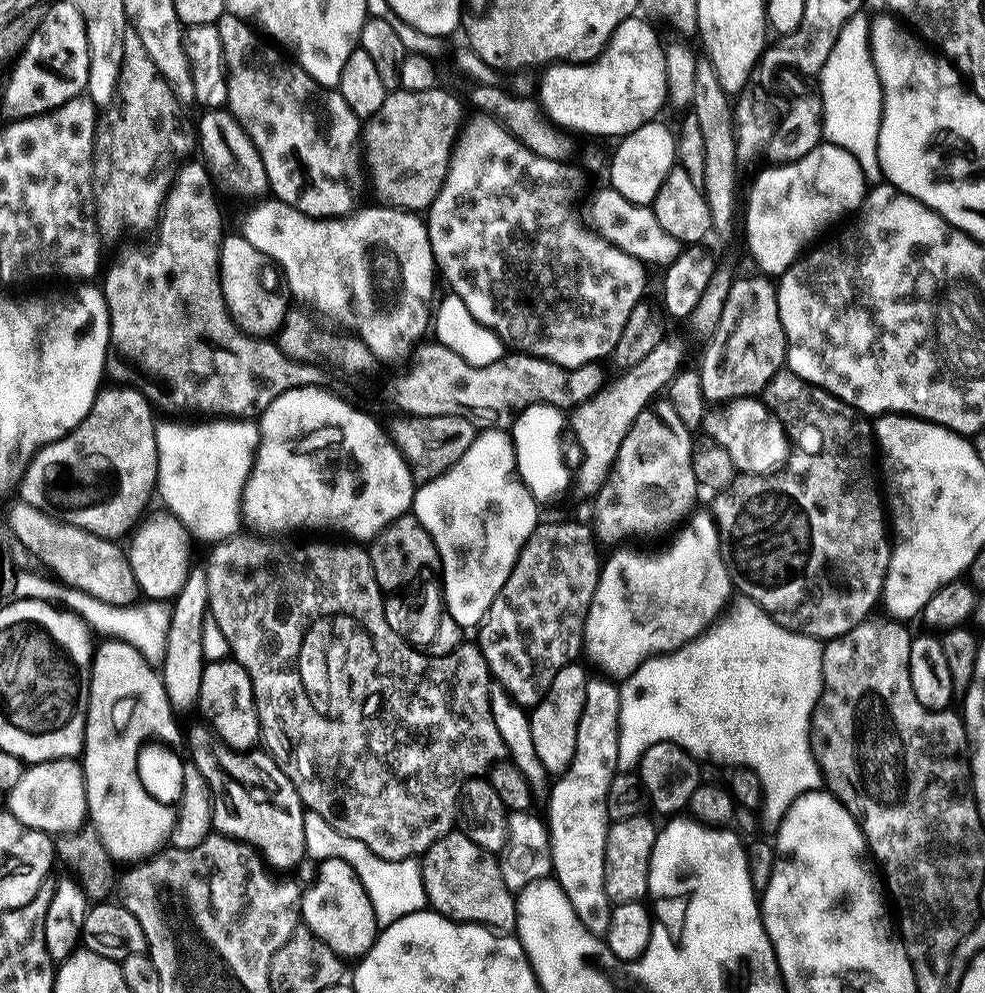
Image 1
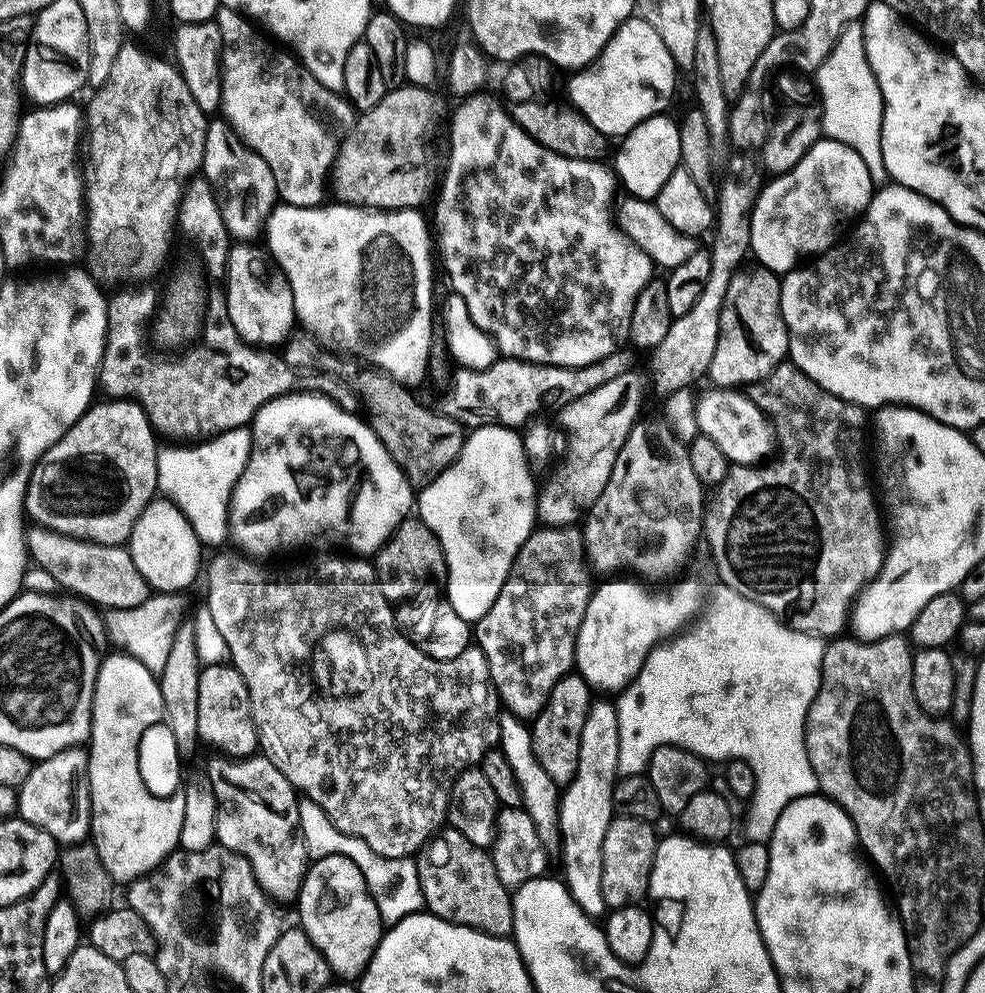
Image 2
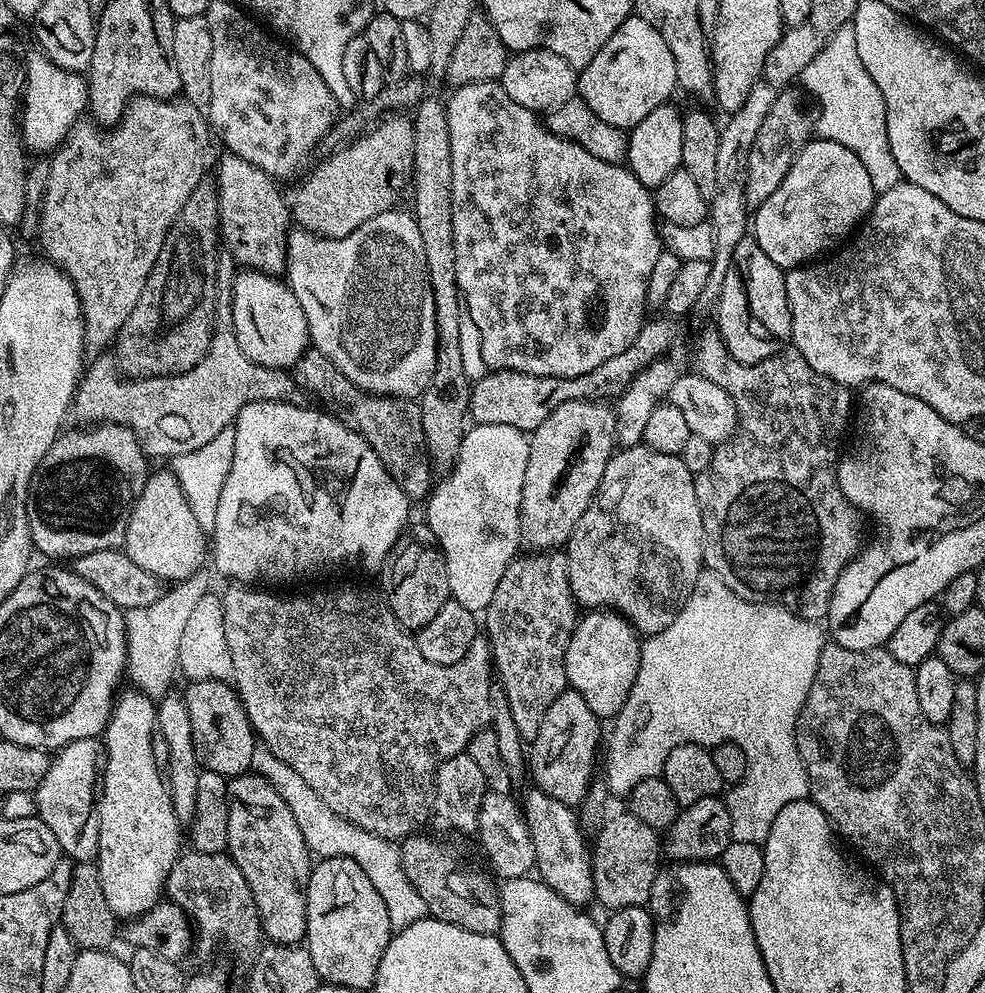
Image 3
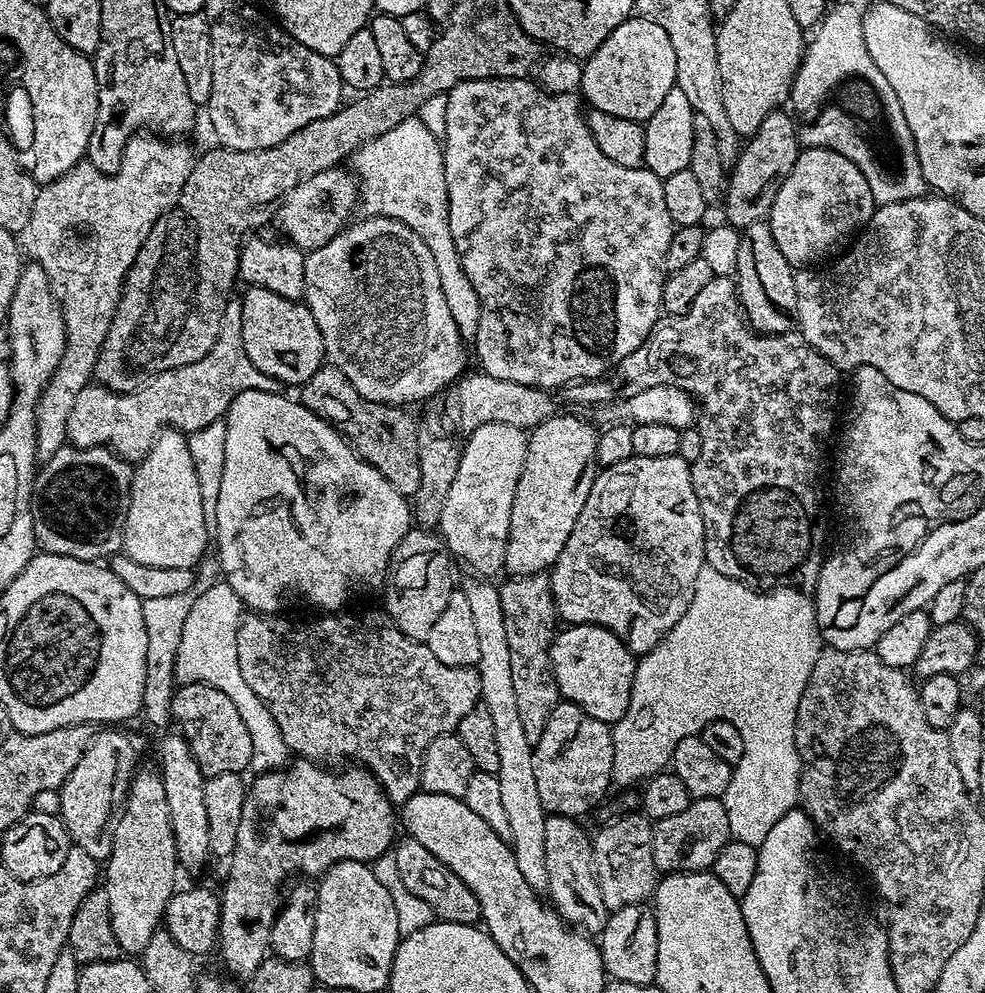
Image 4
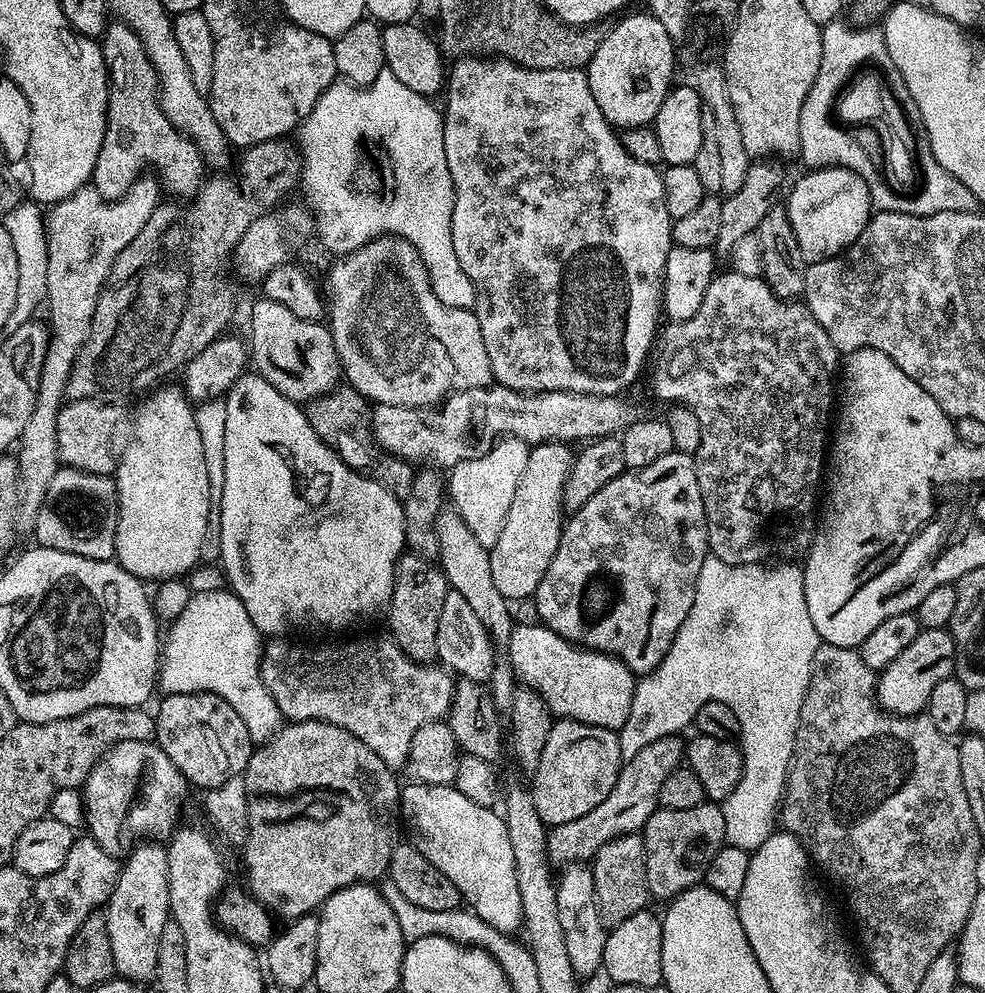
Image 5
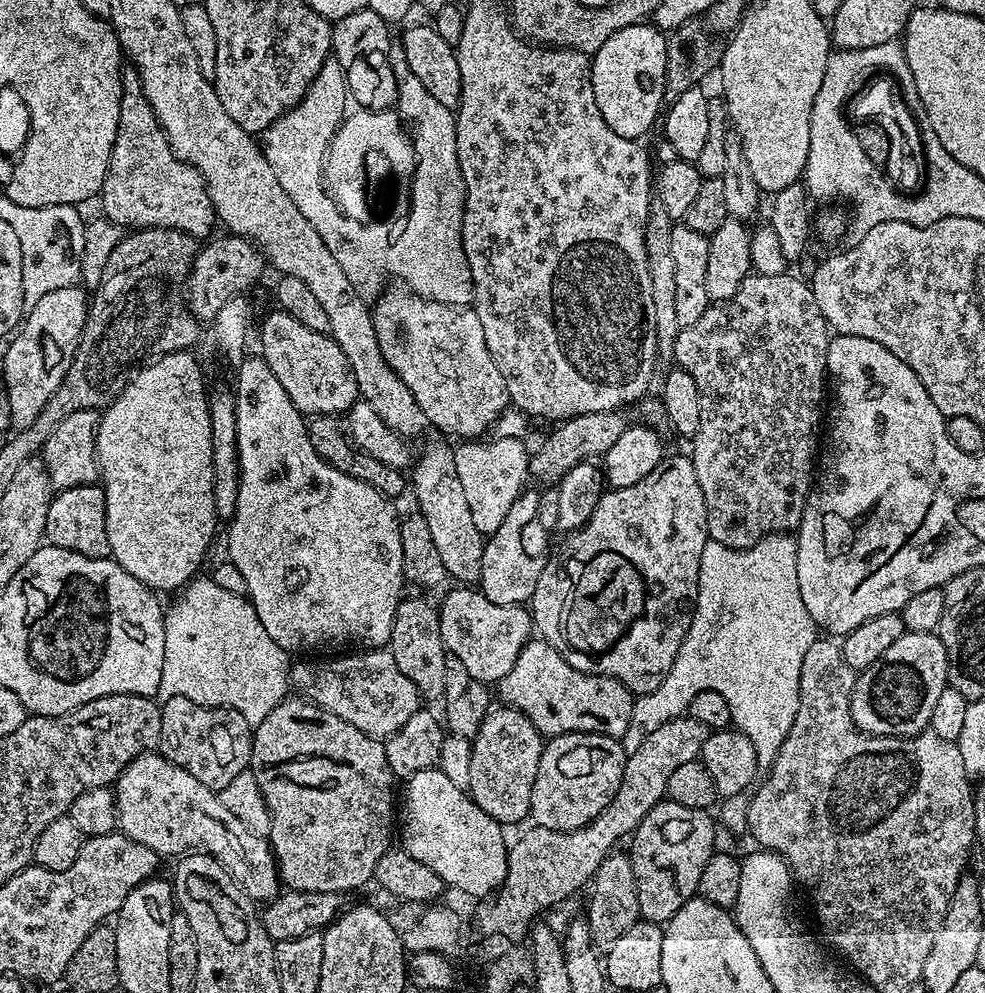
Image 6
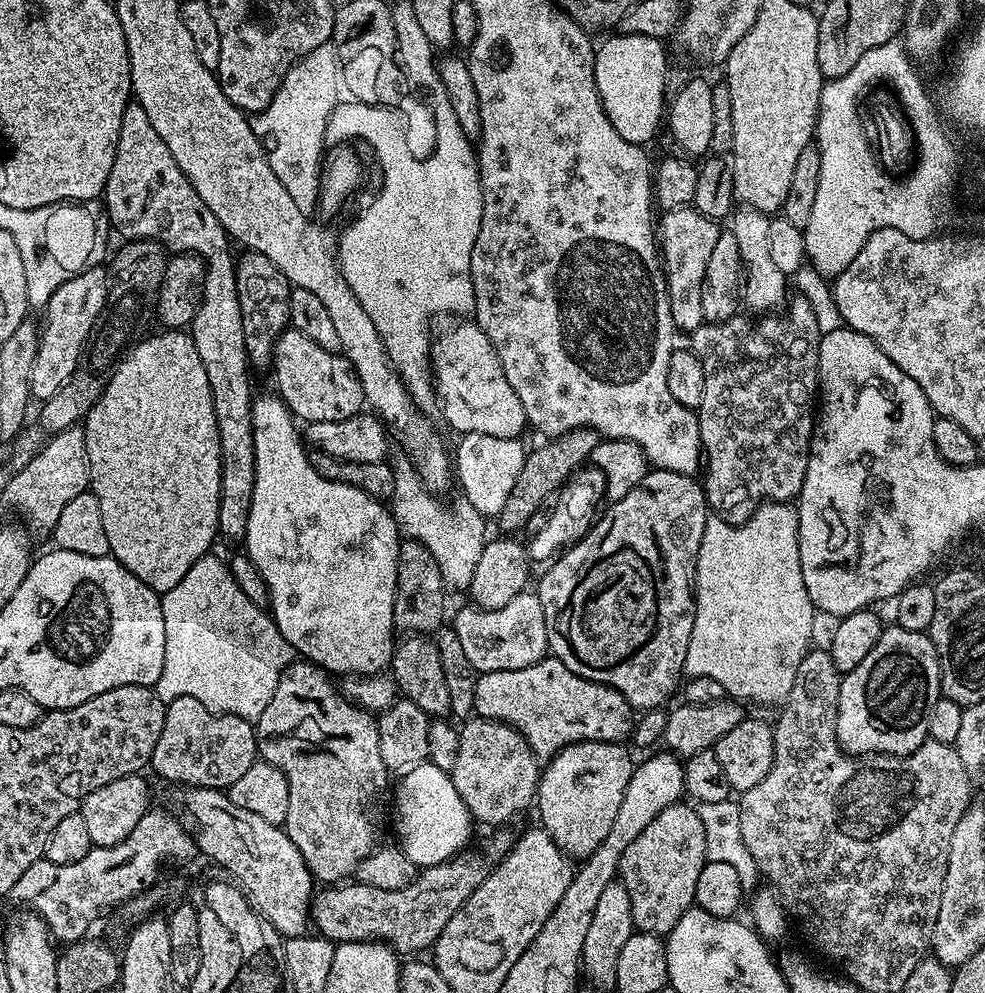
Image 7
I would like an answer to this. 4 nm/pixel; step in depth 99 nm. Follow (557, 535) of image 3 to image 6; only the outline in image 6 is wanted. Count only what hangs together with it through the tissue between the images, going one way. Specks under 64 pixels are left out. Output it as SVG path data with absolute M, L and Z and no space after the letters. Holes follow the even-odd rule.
M528 495L520 496L510 512L506 514L502 526L498 526L498 530L491 533L484 542L478 588L486 598L490 598L492 604L527 605L534 594L536 579L540 576L537 561L528 557L522 550L522 528L538 516L536 500Z

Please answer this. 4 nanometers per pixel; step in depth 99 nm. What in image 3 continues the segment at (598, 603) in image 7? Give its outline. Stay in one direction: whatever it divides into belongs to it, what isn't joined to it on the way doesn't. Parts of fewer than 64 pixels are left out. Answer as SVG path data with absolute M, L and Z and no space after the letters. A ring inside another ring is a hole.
M641 443L632 448L620 448L608 460L606 474L602 474L602 482L586 508L586 514L578 518L578 526L574 526L572 537L568 539L566 545L566 555L568 558L568 577L570 578L570 588L572 596L576 599L577 605L584 610L611 610L619 612L641 637L647 638L666 630L674 618L686 606L690 594L694 594L694 586L698 582L700 573L705 571L704 563L704 531L702 530L702 514L698 510L698 498L694 494L696 481L694 473L686 470L686 466L680 461L679 456L670 454L660 454L658 450L652 450Z

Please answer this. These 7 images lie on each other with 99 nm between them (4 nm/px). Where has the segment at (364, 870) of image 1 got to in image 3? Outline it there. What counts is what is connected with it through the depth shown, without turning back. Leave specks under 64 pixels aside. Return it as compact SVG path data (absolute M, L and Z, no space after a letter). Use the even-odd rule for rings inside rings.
M257 746L254 750L252 768L255 775L266 777L270 786L274 786L278 794L282 794L282 802L290 806L290 814L294 814L294 822L298 822L298 830L302 830L302 838L313 857L345 856L358 862L358 866L366 870L366 878L370 878L374 890L378 890L382 902L386 902L390 926L394 930L410 926L428 916L428 907L422 894L418 894L418 890L410 886L410 878L406 878L406 870L402 870L402 854L397 841L378 838L354 826L349 820L336 816L334 810L330 810L330 806L326 806L326 802L322 802L322 798L318 798L318 794L310 790L310 786L306 786L302 774L286 766L286 762L279 760L270 748Z

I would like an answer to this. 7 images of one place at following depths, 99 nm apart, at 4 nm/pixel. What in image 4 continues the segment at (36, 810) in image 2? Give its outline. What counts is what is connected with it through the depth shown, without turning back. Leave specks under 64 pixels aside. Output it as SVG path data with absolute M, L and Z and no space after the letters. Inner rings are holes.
M120 730L101 731L104 733L101 736L99 733L93 739L82 754L78 766L74 766L74 770L58 790L58 815L64 822L69 841L98 862L107 861L108 855L112 852L112 838L106 833L113 823L118 806L125 803L130 791L130 781L134 776L132 770L136 766L136 748L132 745L131 738L116 731Z

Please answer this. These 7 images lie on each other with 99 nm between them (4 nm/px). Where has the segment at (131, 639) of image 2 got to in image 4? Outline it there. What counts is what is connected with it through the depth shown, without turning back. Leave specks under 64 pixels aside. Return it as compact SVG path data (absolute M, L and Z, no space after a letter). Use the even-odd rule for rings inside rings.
M206 554L198 562L198 569L194 586L183 594L174 594L173 597L152 598L142 602L143 621L146 623L147 636L147 668L146 682L143 686L142 716L152 725L160 728L168 726L171 719L172 696L176 689L175 669L177 648L181 641L182 627L190 612L190 607L206 590L221 581L223 572L219 555Z

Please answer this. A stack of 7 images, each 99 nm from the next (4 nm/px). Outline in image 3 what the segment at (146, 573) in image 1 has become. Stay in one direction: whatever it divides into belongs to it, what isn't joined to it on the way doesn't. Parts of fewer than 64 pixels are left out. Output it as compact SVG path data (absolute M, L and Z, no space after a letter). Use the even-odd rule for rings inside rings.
M171 470L153 471L145 479L132 507L132 516L126 526L123 551L142 570L150 570L160 580L184 580L202 568L206 560L206 533L199 528L198 519L190 508L179 480Z

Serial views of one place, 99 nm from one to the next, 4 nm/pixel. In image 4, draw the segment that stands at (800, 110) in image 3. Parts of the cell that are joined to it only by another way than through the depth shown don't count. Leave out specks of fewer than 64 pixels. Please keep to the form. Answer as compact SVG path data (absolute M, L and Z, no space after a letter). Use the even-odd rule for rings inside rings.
M784 110L771 112L755 134L747 137L735 164L731 165L722 209L725 216L723 219L733 229L742 230L751 223L763 221L772 211L774 198L782 182L786 182L790 170L794 170L794 162L800 157L802 145L798 139L797 121L789 116Z

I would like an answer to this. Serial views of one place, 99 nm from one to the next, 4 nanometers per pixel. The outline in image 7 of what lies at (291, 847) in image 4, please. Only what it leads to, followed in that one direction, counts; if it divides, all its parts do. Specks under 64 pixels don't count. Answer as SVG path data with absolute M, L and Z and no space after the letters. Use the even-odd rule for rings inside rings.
M303 658L297 659L284 671L282 678L278 678L278 690L274 690L274 698L270 698L270 706L266 706L266 710L262 710L259 720L255 721L254 724L256 750L259 759L278 766L278 770L282 770L282 774L286 774L286 782L290 786L290 804L286 809L286 818L282 825L283 830L290 838L290 842L294 842L294 846L298 846L298 854L302 854L302 858L308 864L308 869L311 870L313 877L317 881L325 880L322 882L328 886L347 881L355 873L357 866L369 854L376 851L381 843L380 831L384 828L384 795L387 792L389 795L390 792L390 784L388 788L390 770L382 762L382 750L378 750L377 717L373 713L367 712L365 708L359 708L358 705L345 700L343 691L332 680L335 679L324 669L313 664L312 661Z

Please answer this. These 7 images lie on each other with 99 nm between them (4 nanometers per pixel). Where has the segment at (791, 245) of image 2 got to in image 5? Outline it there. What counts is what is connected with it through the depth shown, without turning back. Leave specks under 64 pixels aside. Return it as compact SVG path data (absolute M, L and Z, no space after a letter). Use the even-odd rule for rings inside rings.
M829 166L805 173L793 186L786 209L803 263L810 265L839 256L848 245L853 244L868 225L874 209L866 182L848 168Z

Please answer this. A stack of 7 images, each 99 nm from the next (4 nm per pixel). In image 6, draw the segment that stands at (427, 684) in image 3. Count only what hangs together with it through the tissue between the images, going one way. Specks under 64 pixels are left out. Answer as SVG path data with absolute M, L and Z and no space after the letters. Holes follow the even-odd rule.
M387 647L352 650L331 658L316 658L313 664L293 663L290 668L290 684L301 697L325 708L330 714L338 714L350 726L373 738L393 736L410 718L421 711L420 691L398 670L391 651Z

